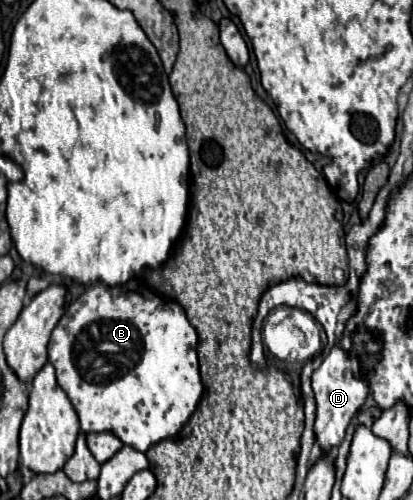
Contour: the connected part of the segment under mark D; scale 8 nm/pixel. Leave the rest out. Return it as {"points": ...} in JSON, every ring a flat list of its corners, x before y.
{"points":[[355,334,355,354,361,356,365,352,369,352,371,356,359,360,359,358,349,358,349,354,341,348,333,348,329,352,329,356,323,360,323,364,313,372,313,392,315,392,315,402,317,402,317,418,315,418,315,440,319,442,323,454,329,454,335,446,339,446,345,438,345,430,353,418,353,414,357,414,357,410,361,408,361,404,365,402,367,394,369,394,369,386,365,380,359,380,357,374,359,372,367,372,373,368,375,360,379,358,379,340,371,334]]}

